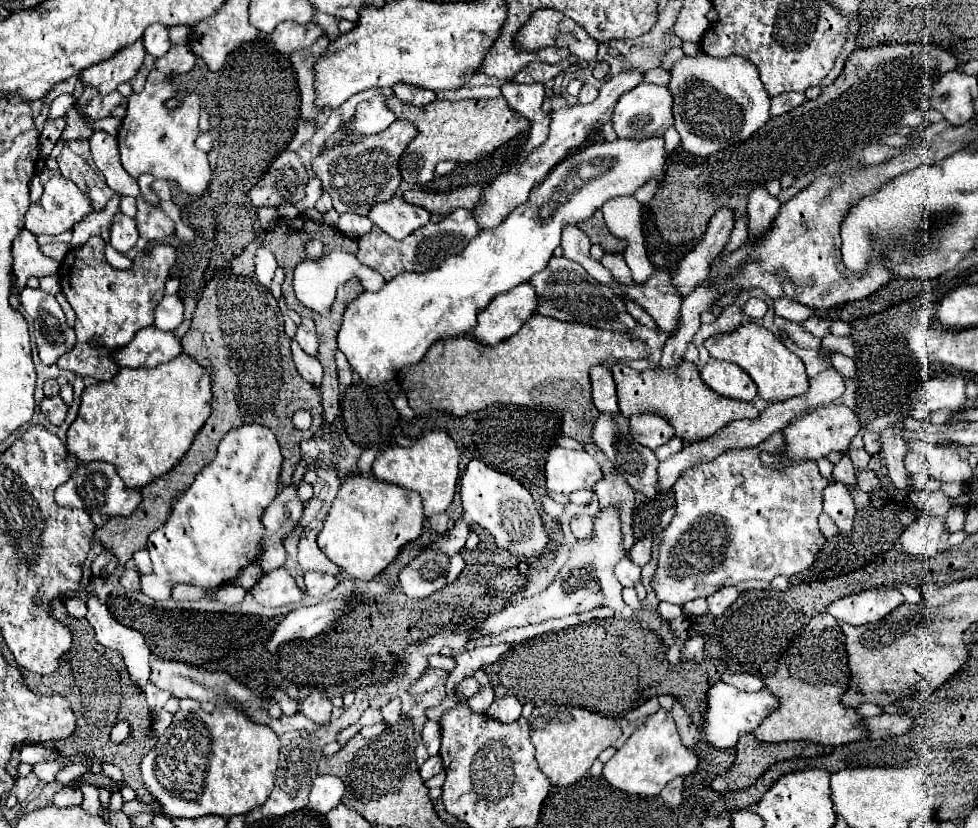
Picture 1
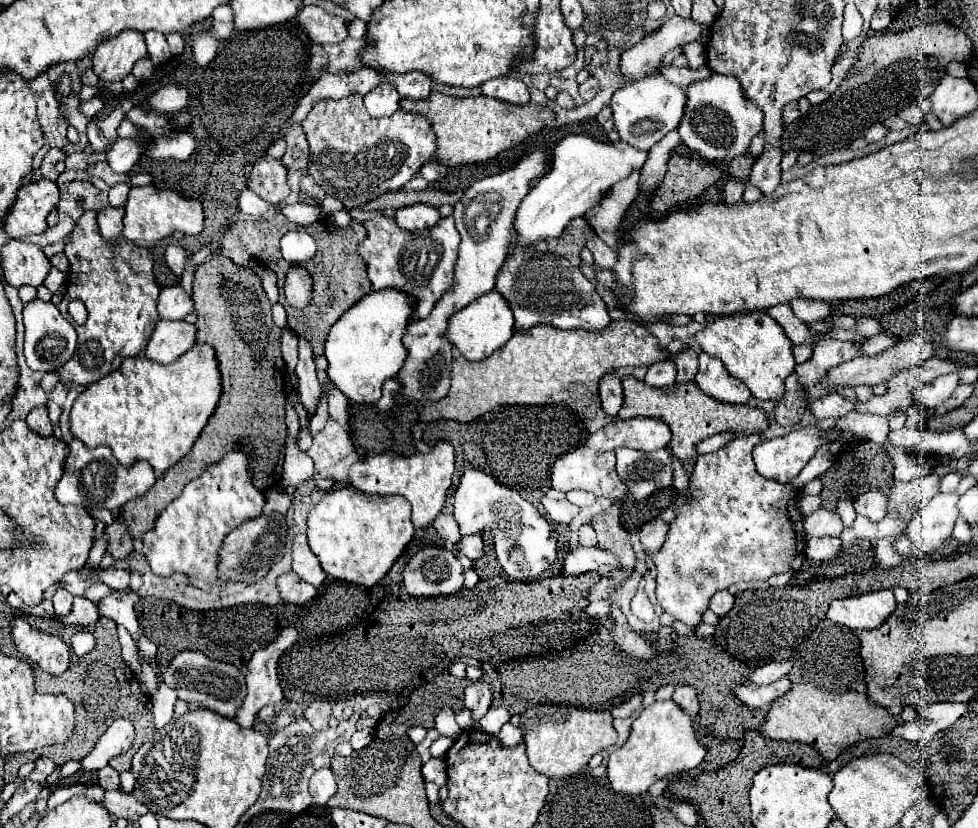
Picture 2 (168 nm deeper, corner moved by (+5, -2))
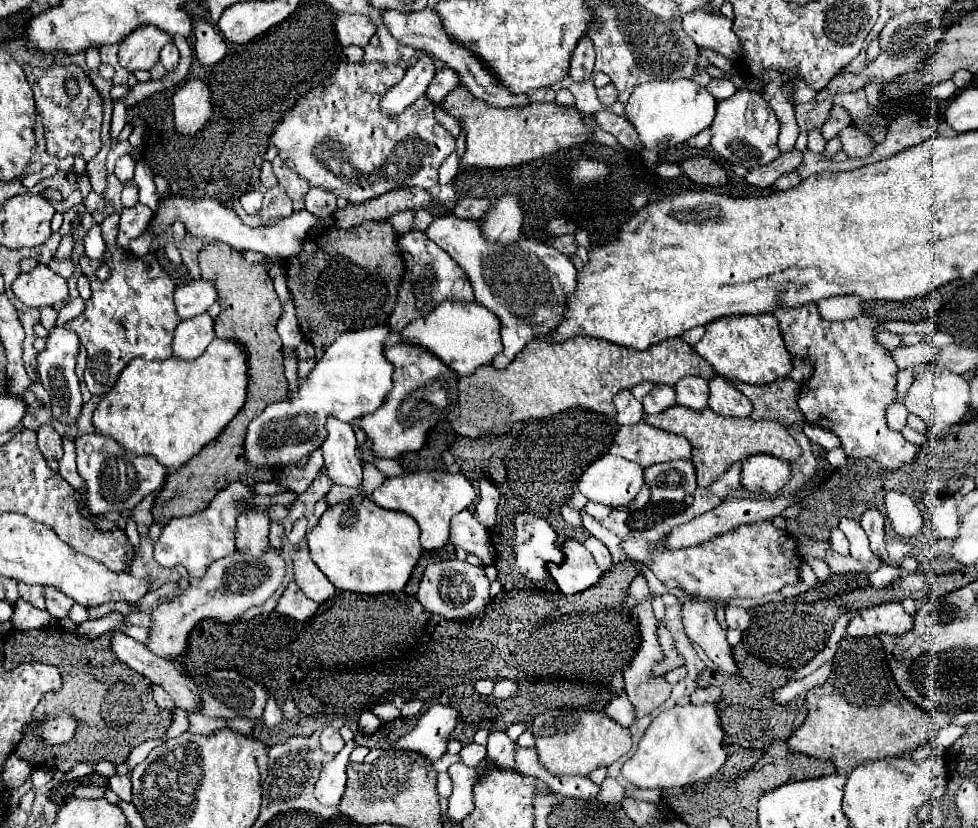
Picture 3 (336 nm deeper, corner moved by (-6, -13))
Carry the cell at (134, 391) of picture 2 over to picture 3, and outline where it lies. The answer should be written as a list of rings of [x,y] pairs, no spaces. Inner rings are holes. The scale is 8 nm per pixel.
[[[214,339],[204,355],[196,361],[176,361],[174,357],[170,357],[164,361],[148,363],[144,359],[134,359],[120,373],[112,391],[108,391],[98,403],[92,423],[96,427],[96,433],[116,439],[124,449],[136,455],[156,457],[156,461],[168,473],[172,473],[186,465],[196,453],[200,453],[200,449],[208,445],[244,405],[248,385],[246,371],[246,353],[242,345],[224,339]]]

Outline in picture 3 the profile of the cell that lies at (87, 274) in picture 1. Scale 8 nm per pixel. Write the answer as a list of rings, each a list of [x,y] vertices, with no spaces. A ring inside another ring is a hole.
[[[116,213],[108,215],[100,223],[106,243],[102,259],[90,259],[86,255],[80,257],[80,267],[88,277],[92,277],[102,263],[110,267],[110,277],[104,283],[94,285],[92,297],[86,301],[82,315],[68,323],[68,327],[78,333],[80,343],[88,353],[84,379],[92,395],[108,393],[118,381],[122,369],[134,357],[142,357],[146,361],[168,359],[172,355],[172,333],[180,323],[172,301],[172,293],[176,287],[174,281],[166,275],[166,271],[154,257],[152,261],[146,261],[122,249],[116,241],[114,227],[118,227]]]

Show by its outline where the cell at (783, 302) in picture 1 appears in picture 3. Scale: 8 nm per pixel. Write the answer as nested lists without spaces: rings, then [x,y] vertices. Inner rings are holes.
[[[832,297],[832,299],[818,301],[816,307],[820,309],[818,313],[826,321],[848,321],[862,313],[860,297]]]

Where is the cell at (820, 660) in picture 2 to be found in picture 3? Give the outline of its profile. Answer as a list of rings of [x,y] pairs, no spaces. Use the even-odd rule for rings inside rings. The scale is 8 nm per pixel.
[[[844,635],[838,645],[830,677],[804,697],[808,715],[786,741],[792,751],[828,759],[834,763],[836,773],[850,775],[868,759],[914,751],[928,743],[938,729],[950,721],[950,713],[926,713],[902,697],[886,665],[878,637],[852,639]]]

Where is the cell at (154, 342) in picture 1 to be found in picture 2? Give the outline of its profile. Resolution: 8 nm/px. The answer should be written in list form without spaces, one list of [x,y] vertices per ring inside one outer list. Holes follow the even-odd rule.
[[[159,320],[143,354],[161,364],[175,362],[195,344],[197,340],[195,336],[197,336],[195,324],[189,324],[185,320],[177,320],[177,322]]]

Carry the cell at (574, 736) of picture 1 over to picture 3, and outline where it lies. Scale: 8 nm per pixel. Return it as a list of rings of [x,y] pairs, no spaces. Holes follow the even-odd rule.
[[[550,709],[540,713],[530,725],[540,763],[552,775],[588,775],[598,767],[608,767],[630,751],[630,731],[612,721],[606,713],[582,709]]]

